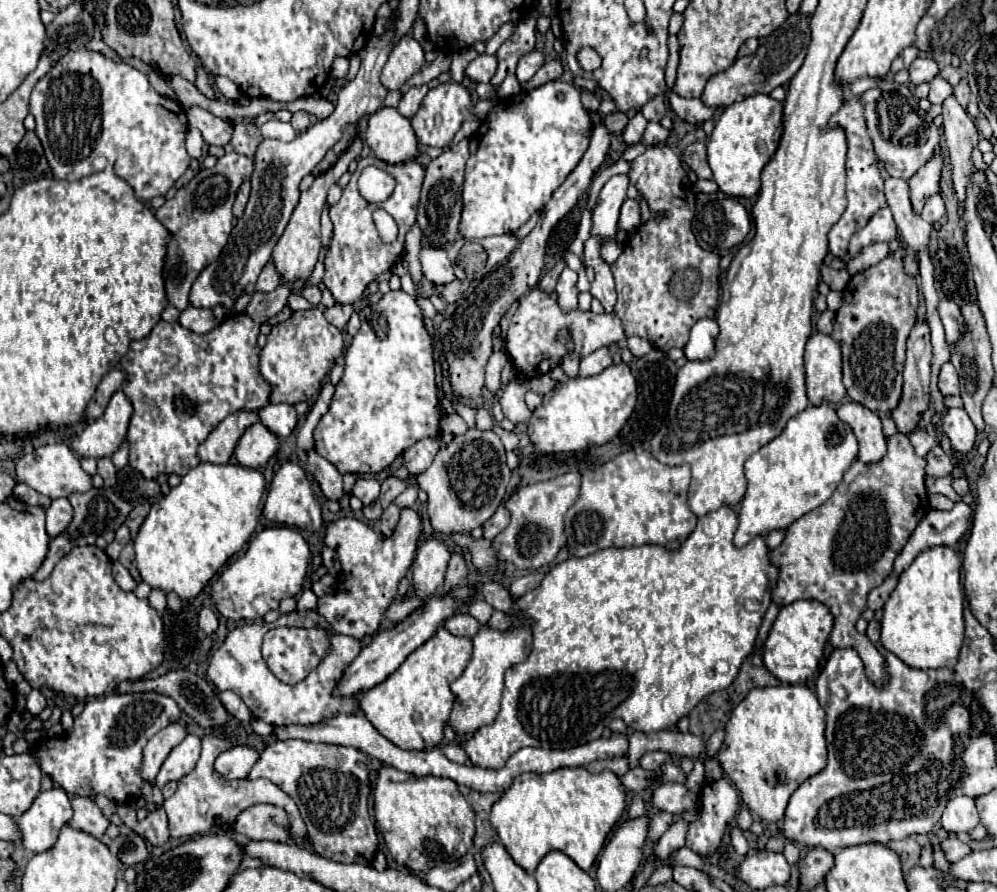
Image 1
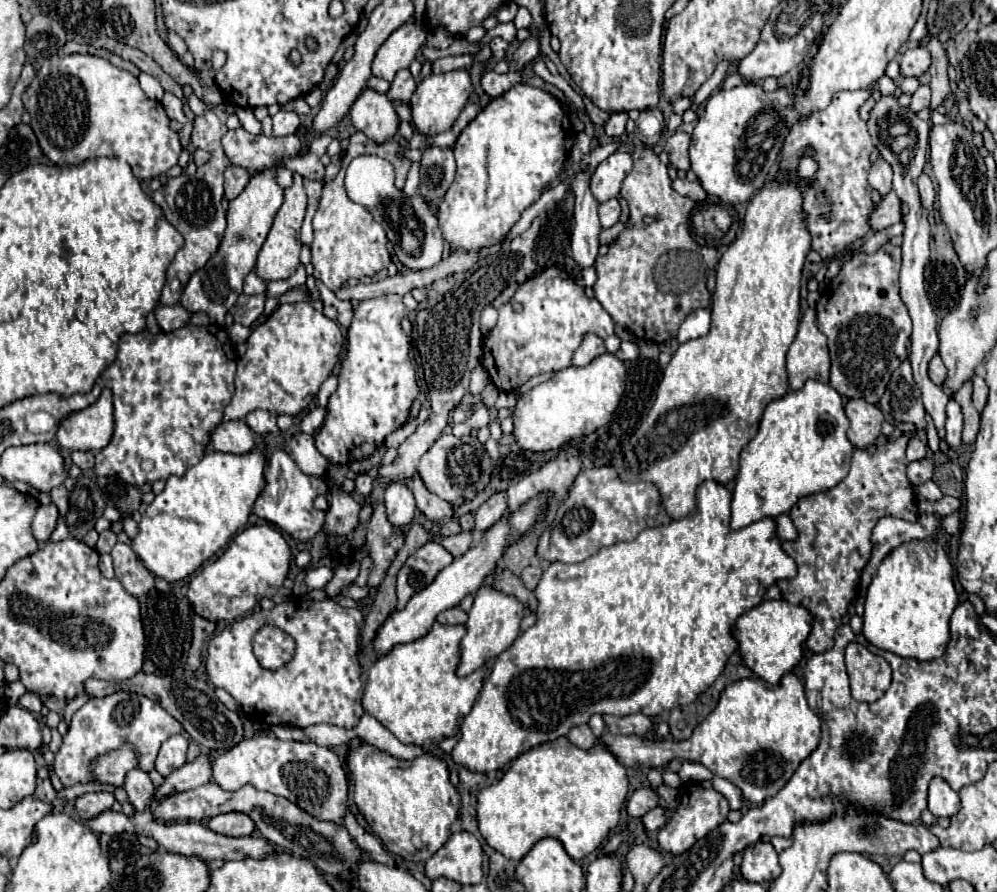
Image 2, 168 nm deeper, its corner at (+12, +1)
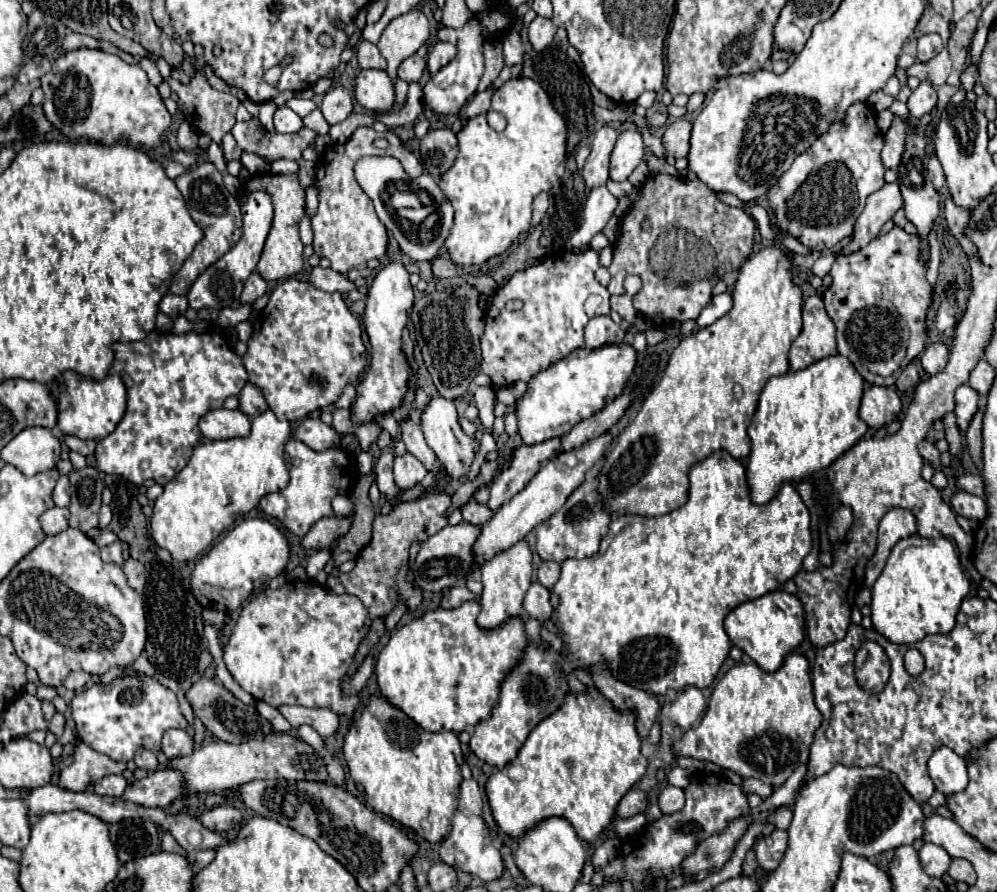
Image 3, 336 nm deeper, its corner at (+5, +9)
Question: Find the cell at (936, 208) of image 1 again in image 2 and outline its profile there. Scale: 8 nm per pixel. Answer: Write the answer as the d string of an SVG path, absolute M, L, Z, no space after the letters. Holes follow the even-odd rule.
M921 175L919 177L919 195L921 195L921 203L925 209L933 209L933 201L935 201L935 189L933 189L933 183L929 179L929 175Z

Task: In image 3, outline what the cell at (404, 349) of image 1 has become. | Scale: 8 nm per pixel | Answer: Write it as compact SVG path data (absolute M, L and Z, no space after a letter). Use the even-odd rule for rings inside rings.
M388 263L376 277L366 297L366 311L362 315L366 335L370 339L370 367L366 367L364 377L354 385L356 397L352 401L350 413L354 425L364 425L376 421L380 415L398 409L408 391L410 365L402 347L402 329L408 323L408 315L414 305L414 289L408 281L408 271L402 263Z

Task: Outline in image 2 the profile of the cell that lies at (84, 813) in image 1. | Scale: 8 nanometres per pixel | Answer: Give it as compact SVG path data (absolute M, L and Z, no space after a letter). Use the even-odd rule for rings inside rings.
M95 791L95 793L81 795L77 799L77 803L75 803L75 809L77 809L77 815L81 819L91 819L91 817L99 815L101 811L111 809L113 803L115 803L113 793L109 793L109 791Z

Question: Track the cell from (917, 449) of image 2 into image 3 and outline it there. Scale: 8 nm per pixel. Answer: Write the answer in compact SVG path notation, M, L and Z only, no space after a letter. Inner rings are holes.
M924 439L924 441L918 445L918 451L920 451L920 455L922 455L930 465L938 465L938 463L940 463L940 451L936 449L934 443L930 443L930 441Z

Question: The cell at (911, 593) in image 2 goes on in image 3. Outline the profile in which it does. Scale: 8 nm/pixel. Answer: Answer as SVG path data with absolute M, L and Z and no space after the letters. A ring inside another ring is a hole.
M910 535L900 539L872 587L872 625L892 643L916 643L926 635L946 635L956 623L962 599L968 595L966 579L956 547L946 537L926 539Z

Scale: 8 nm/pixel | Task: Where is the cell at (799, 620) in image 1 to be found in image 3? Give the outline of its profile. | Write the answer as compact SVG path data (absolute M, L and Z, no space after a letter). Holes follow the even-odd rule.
M782 589L738 605L728 613L724 621L730 641L736 647L740 647L746 655L750 655L760 665L760 669L770 673L780 669L784 659L800 645L800 641L804 639L804 625L806 625L804 605L796 595L786 593Z

